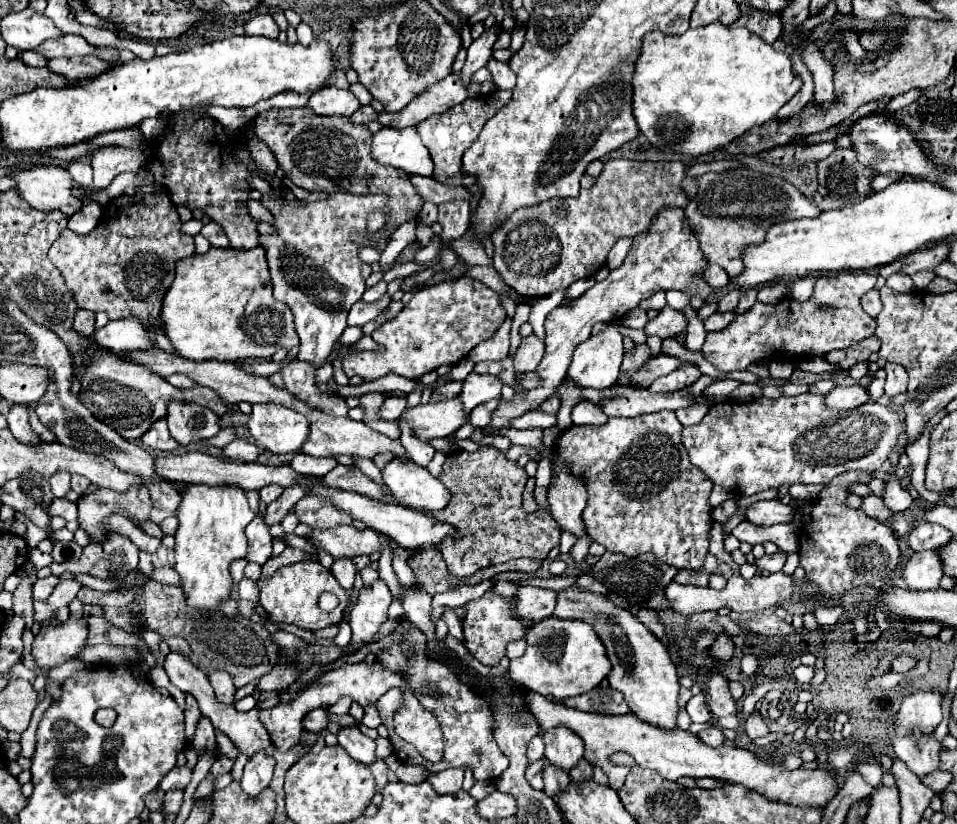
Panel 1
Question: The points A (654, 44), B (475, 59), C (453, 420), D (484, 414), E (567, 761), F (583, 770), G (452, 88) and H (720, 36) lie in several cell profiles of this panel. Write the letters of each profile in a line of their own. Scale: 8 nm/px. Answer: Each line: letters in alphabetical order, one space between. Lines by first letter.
A H
B
C
D
E
F
G

